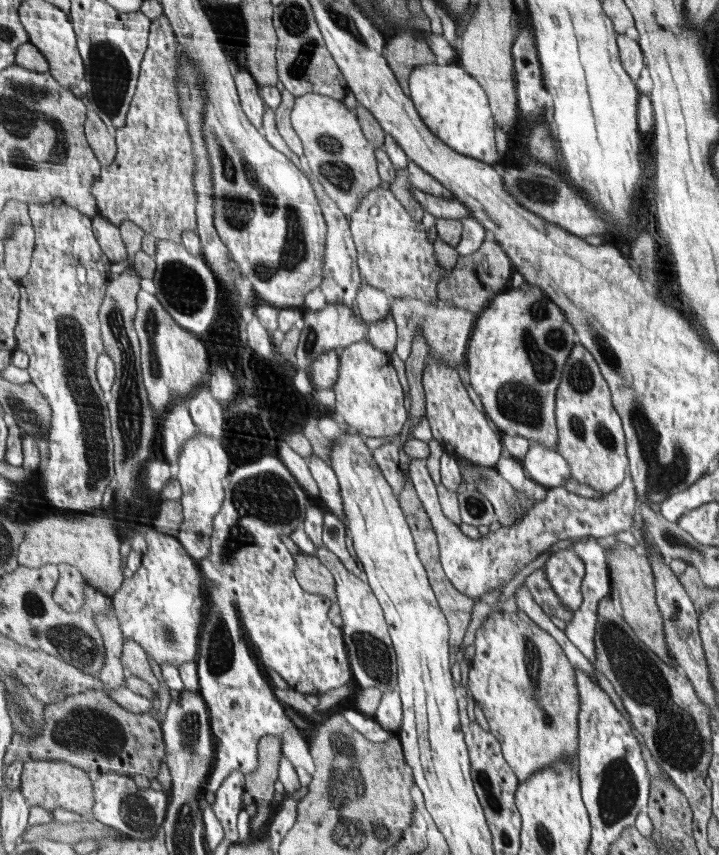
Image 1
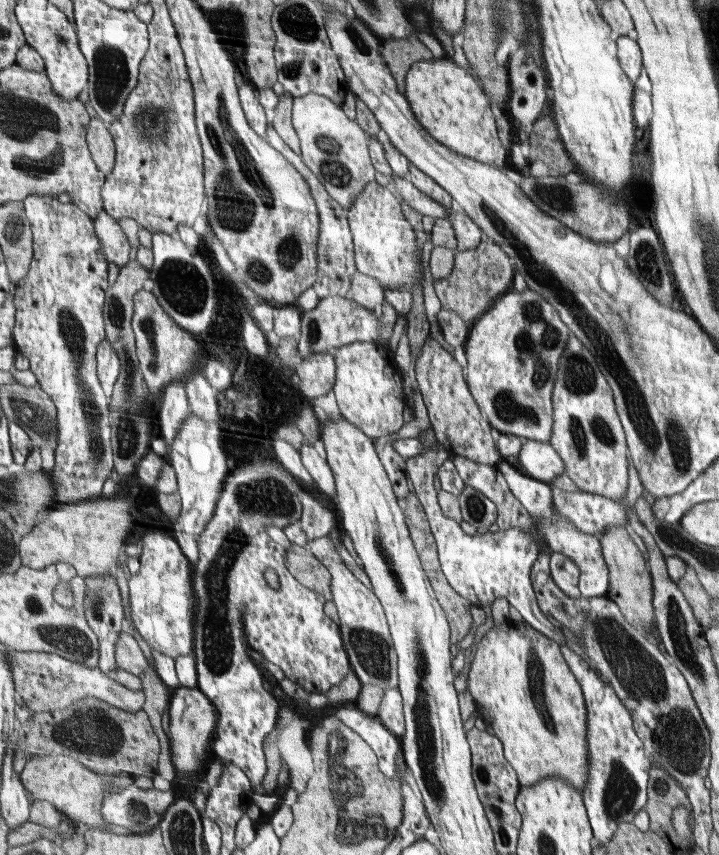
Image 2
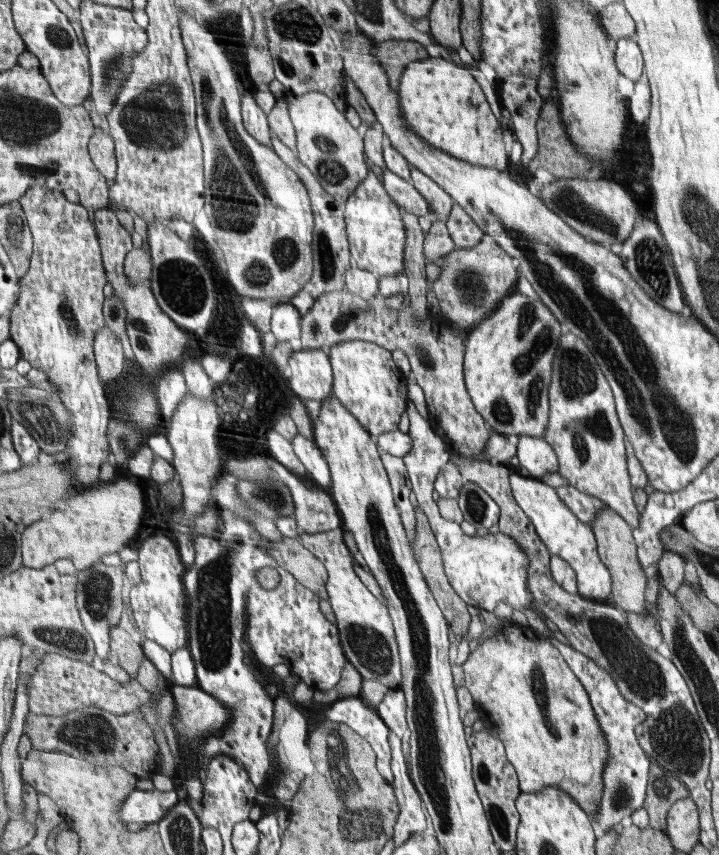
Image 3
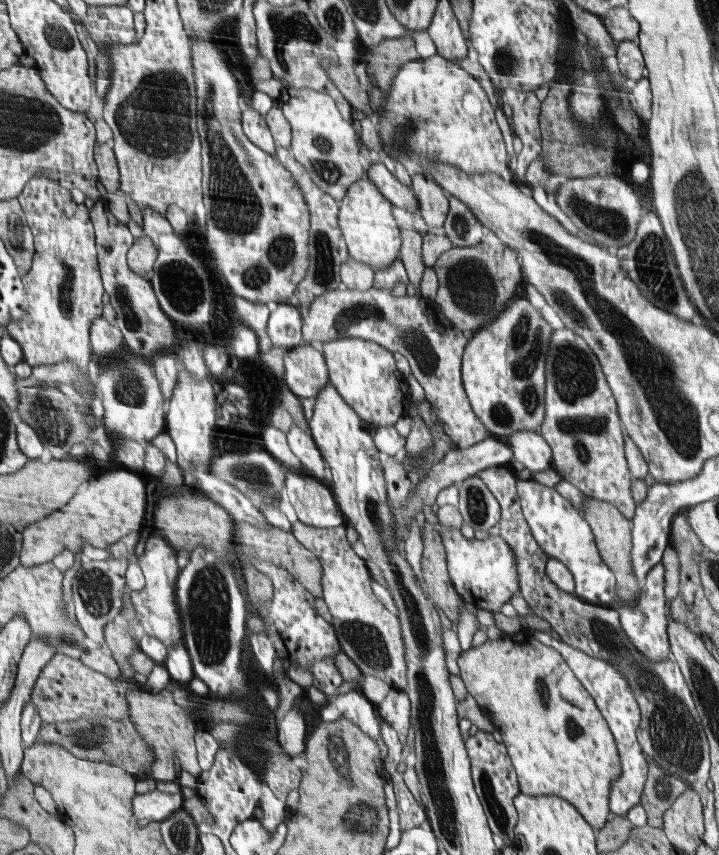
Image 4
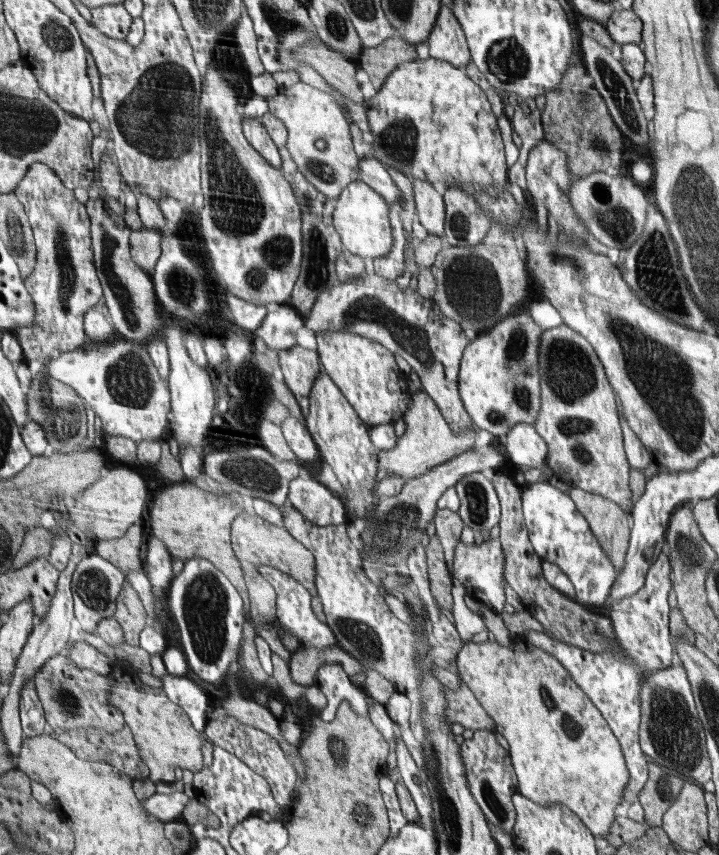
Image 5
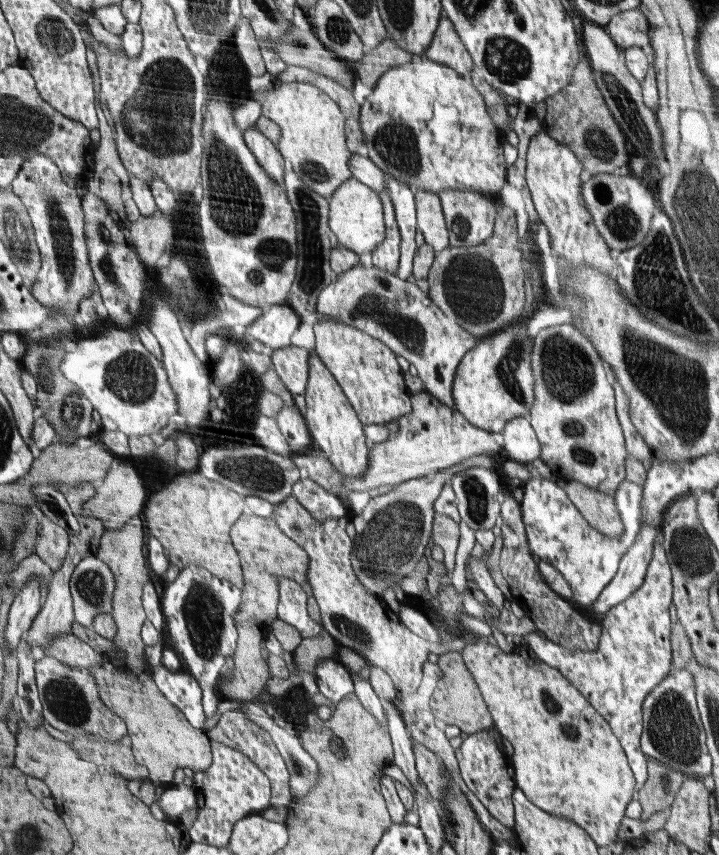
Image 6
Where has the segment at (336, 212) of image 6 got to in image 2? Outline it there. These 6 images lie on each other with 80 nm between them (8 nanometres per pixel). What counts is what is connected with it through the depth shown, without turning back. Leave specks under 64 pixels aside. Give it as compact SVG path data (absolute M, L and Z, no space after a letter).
M376 182L366 185L361 196L350 208L347 221L353 236L355 266L358 272L372 276L384 289L386 287L389 289L406 287L411 292L414 285L423 286L424 270L420 261L422 246L417 246L418 232L413 229L412 223L405 217L400 199L388 186L385 187Z

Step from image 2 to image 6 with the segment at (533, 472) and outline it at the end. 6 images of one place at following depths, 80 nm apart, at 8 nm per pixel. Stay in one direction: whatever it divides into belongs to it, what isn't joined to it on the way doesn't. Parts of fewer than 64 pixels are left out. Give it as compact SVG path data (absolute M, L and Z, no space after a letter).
M516 418L506 424L501 430L504 438L504 449L510 460L530 466L533 460L539 458L540 443L535 430L526 418Z

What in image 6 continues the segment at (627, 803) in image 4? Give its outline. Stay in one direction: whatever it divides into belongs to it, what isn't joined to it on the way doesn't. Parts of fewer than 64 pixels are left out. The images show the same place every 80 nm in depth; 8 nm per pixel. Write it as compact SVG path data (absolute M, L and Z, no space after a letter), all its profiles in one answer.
M661 539L654 543L653 560L649 562L644 582L625 601L613 606L602 620L602 636L595 652L568 652L560 645L536 633L524 636L528 647L540 661L553 666L574 684L606 718L613 733L621 741L633 769L638 788L646 780L646 756L640 750L640 734L645 730L643 703L646 697L662 683L672 666L670 650L670 602L672 580Z

